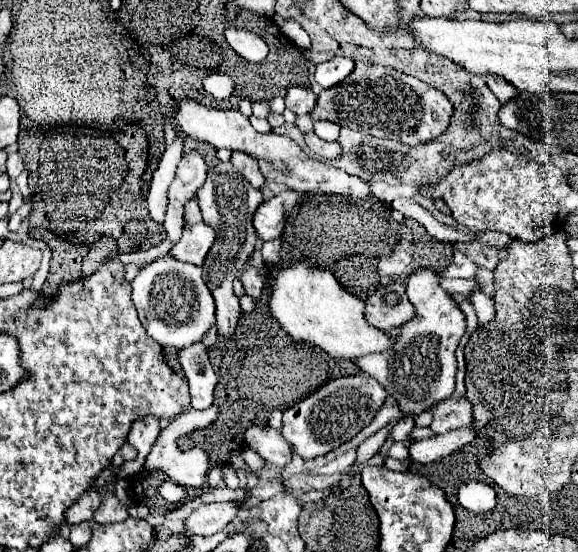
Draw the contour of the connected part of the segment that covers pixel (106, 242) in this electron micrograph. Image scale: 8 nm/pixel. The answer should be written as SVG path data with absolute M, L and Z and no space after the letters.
M101 238L101 240L89 250L89 254L85 256L83 266L81 266L83 278L85 278L85 276L91 276L91 274L95 272L95 268L99 268L101 264L107 264L109 270L113 272L113 276L123 278L125 268L123 268L123 264L119 262L119 258L115 258L115 240L111 240L111 238Z

